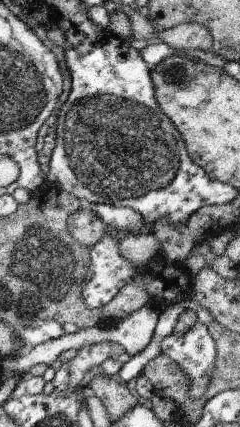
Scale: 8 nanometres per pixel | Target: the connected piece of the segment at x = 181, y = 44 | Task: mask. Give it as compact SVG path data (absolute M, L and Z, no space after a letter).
M179 23L175 27L160 31L166 44L174 50L203 50L213 52L213 38L209 30L198 23Z

